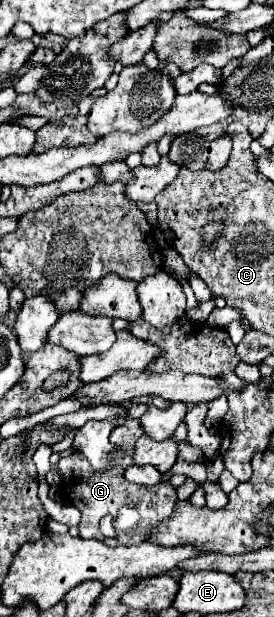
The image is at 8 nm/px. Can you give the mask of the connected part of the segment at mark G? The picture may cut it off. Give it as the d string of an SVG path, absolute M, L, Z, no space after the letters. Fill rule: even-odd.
M127 420L123 426L115 428L111 432L111 444L115 444L115 448L123 448L123 458L119 464L109 464L105 470L91 468L87 458L81 456L81 452L71 452L59 460L59 472L63 476L59 488L63 488L65 500L69 504L73 504L75 508L79 508L79 512L81 512L81 522L79 522L81 538L95 538L95 540L101 540L113 547L139 544L139 542L147 540L149 528L153 528L153 524L161 522L165 516L169 516L169 512L173 512L177 494L169 482L157 484L157 486L139 486L139 484L131 484L123 478L123 470L125 470L125 466L131 464L131 454L133 454L137 438L141 434L143 432L141 432L141 426L137 424L137 420ZM75 466L81 466L77 474L73 474ZM105 514L113 516L113 520L115 520L113 526L117 530L117 538L105 538L101 534L99 520Z

